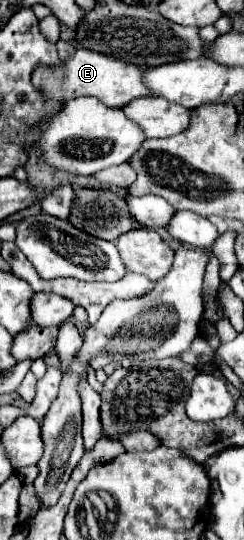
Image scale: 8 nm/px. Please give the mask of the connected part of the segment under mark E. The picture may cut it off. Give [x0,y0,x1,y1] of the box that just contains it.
[33,49,157,107]

